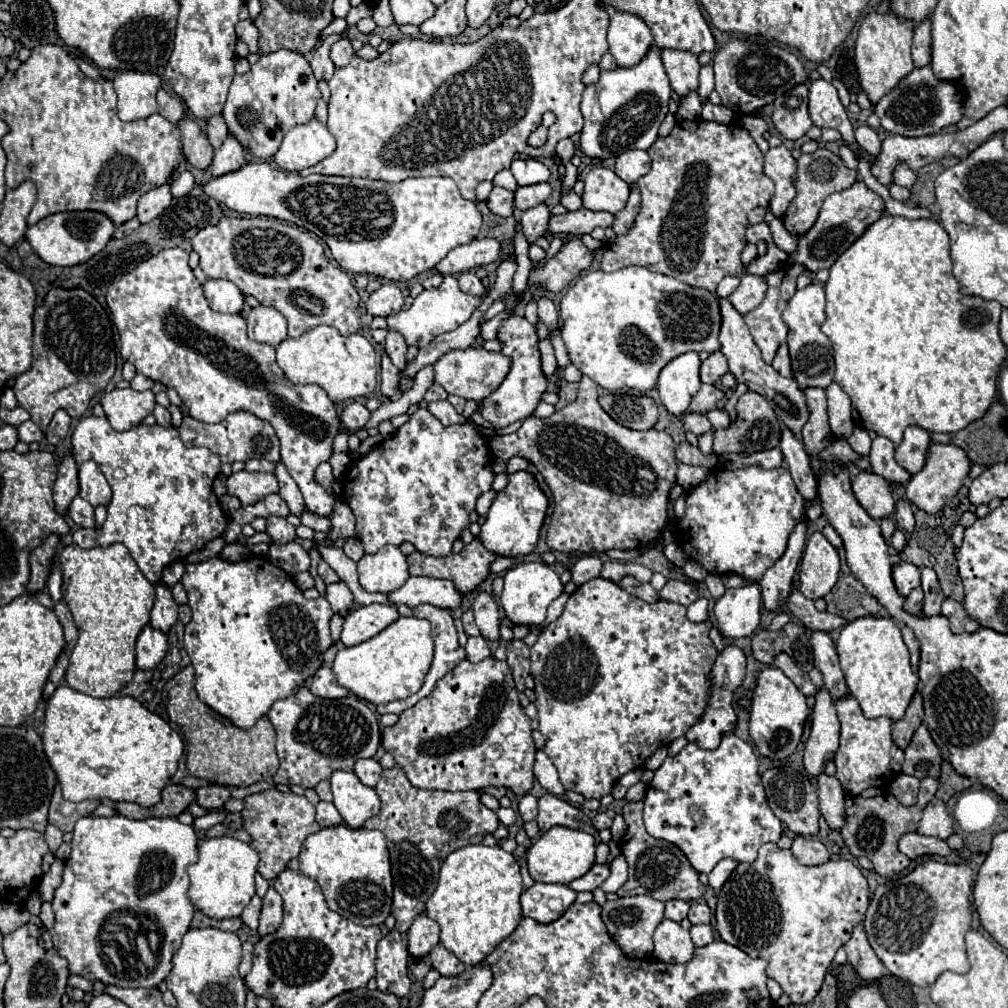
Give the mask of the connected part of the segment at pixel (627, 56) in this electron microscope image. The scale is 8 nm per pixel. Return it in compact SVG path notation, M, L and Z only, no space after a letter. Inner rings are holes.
M606 4L602 6L610 14L608 28L610 54L614 56L618 66L636 66L654 44L650 28L644 24L642 18L634 14L616 12L612 6Z

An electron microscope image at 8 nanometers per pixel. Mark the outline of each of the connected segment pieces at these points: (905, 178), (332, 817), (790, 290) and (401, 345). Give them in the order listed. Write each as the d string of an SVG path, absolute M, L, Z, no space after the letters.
M902 164L902 166L898 166L894 170L894 182L904 186L904 188L912 188L914 182L916 182L916 174L906 164Z
M318 802L316 804L316 822L320 824L320 826L336 826L336 824L340 824L342 822L342 816L340 816L340 812L336 810L336 806L334 804L330 804L330 802Z
M798 264L784 266L782 270L770 272L770 274L766 276L768 292L766 292L764 302L762 302L758 308L754 308L752 312L748 312L748 314L744 316L744 320L746 320L746 324L748 324L748 328L750 328L750 334L754 336L754 342L756 342L756 346L760 348L762 360L764 360L766 364L770 364L770 362L774 360L774 354L776 354L778 346L780 346L782 342L786 342L788 328L786 328L784 320L782 320L782 312L784 312L788 300L790 300L790 298L794 296L794 292L796 292L796 278L798 278L800 272L804 272L804 268L798 266Z
M390 330L388 336L386 336L386 340L384 340L384 350L386 350L386 354L390 356L392 364L394 364L396 368L404 370L404 364L406 364L404 358L406 358L406 350L408 350L408 346L406 346L402 334Z

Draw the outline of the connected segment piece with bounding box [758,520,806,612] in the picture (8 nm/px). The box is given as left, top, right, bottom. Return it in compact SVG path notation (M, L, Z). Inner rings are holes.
M806 520L796 524L796 528L792 530L792 534L788 538L788 548L786 548L784 556L780 560L776 560L776 564L772 568L768 568L768 572L764 572L764 576L760 578L758 584L762 590L762 600L770 612L784 606L786 596L792 588L794 572L796 572L798 562L804 552L804 544L806 544Z

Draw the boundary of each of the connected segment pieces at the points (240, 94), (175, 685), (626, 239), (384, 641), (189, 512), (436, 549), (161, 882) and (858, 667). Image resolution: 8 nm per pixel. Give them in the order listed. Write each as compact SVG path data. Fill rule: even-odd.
M278 50L278 52L272 52L272 54L260 56L260 60L256 64L252 64L250 72L234 76L230 92L228 92L228 100L224 104L222 116L226 120L226 126L228 126L230 134L236 136L236 140L252 156L268 160L270 156L276 154L284 134L290 128L294 128L298 124L308 124L314 118L314 108L316 108L318 100L320 100L320 90L318 90L318 82L314 78L314 72L312 72L308 60L302 54L298 54L298 52Z
M186 666L178 672L172 680L164 686L164 698L168 716L172 722L178 722L182 730L188 754L186 754L186 770L192 776L210 780L214 784L222 784L228 788L234 786L252 786L260 780L272 780L278 770L278 756L276 756L276 732L272 722L264 716L256 722L254 728L242 730L236 728L230 720L216 714L208 708L194 690L194 668Z
M702 118L682 120L668 136L658 136L652 148L648 148L648 154L652 158L652 168L636 182L642 194L642 210L634 228L630 228L628 234L618 236L612 246L604 250L602 270L616 272L636 264L710 292L716 290L724 276L742 276L746 268L740 262L740 254L746 246L748 212L756 206L768 206L774 192L772 180L764 174L764 154L748 130L732 130L732 126Z
M400 616L396 622L392 622L386 630L382 630L374 638L340 650L334 658L332 670L336 682L342 688L348 688L358 698L378 706L408 698L414 692L418 692L432 664L432 652L434 642L430 634L430 622L414 616L410 618Z
M88 416L82 418L72 432L72 454L78 464L94 460L112 486L112 500L108 504L106 522L96 528L98 544L110 546L122 542L130 556L136 560L140 572L152 584L160 582L160 574L168 564L182 560L196 550L202 550L206 542L222 536L226 528L226 514L222 512L218 498L212 492L214 478L220 474L220 458L208 448L186 448L174 426L162 428L158 424L138 424L126 432L116 432L106 418Z
M420 408L404 426L398 428L398 432L350 464L342 490L356 516L356 534L360 536L366 554L376 554L386 544L400 546L402 542L412 542L418 552L448 556L454 540L458 540L460 532L470 526L468 514L476 508L478 496L490 490L492 480L494 470L488 440L470 424L442 426L442 422L434 418L428 408Z
M120 814L112 818L84 816L74 826L72 852L66 860L62 886L56 890L52 908L56 924L50 930L56 952L68 960L72 974L78 974L90 982L104 982L122 988L152 988L158 986L172 970L172 956L182 944L182 936L188 932L194 906L188 898L190 878L186 868L196 864L196 832L192 826L178 822L176 818L146 818L130 820ZM128 930L134 936L146 938L146 946L138 950L130 940Z
M862 616L846 624L836 640L840 668L846 676L850 694L860 702L866 718L888 716L900 720L916 692L918 674L910 668L910 652L902 640L900 628L892 618Z

